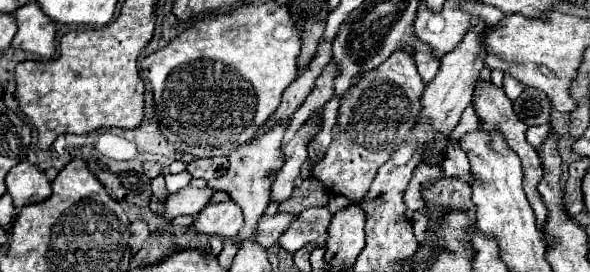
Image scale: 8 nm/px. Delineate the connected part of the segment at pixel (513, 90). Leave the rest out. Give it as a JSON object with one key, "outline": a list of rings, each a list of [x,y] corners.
{"outline":[[[504,75],[504,83],[502,83],[502,89],[506,91],[506,95],[514,101],[520,93],[522,93],[522,89],[524,89],[524,85],[520,85],[520,81],[516,81],[514,77],[508,77],[508,75]]]}

